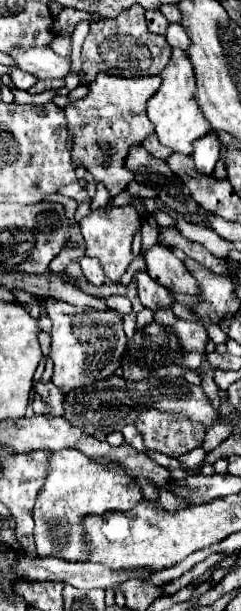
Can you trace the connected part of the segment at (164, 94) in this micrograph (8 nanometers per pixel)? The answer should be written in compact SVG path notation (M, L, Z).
M179 48L173 50L169 64L161 72L161 78L163 78L163 84L161 84L159 92L147 102L147 116L155 124L155 132L163 146L169 146L181 154L191 154L193 152L191 144L197 138L205 136L211 130L211 126L209 126L209 120L205 120L205 116L195 100L195 90L197 90L195 72L183 50L179 50Z

